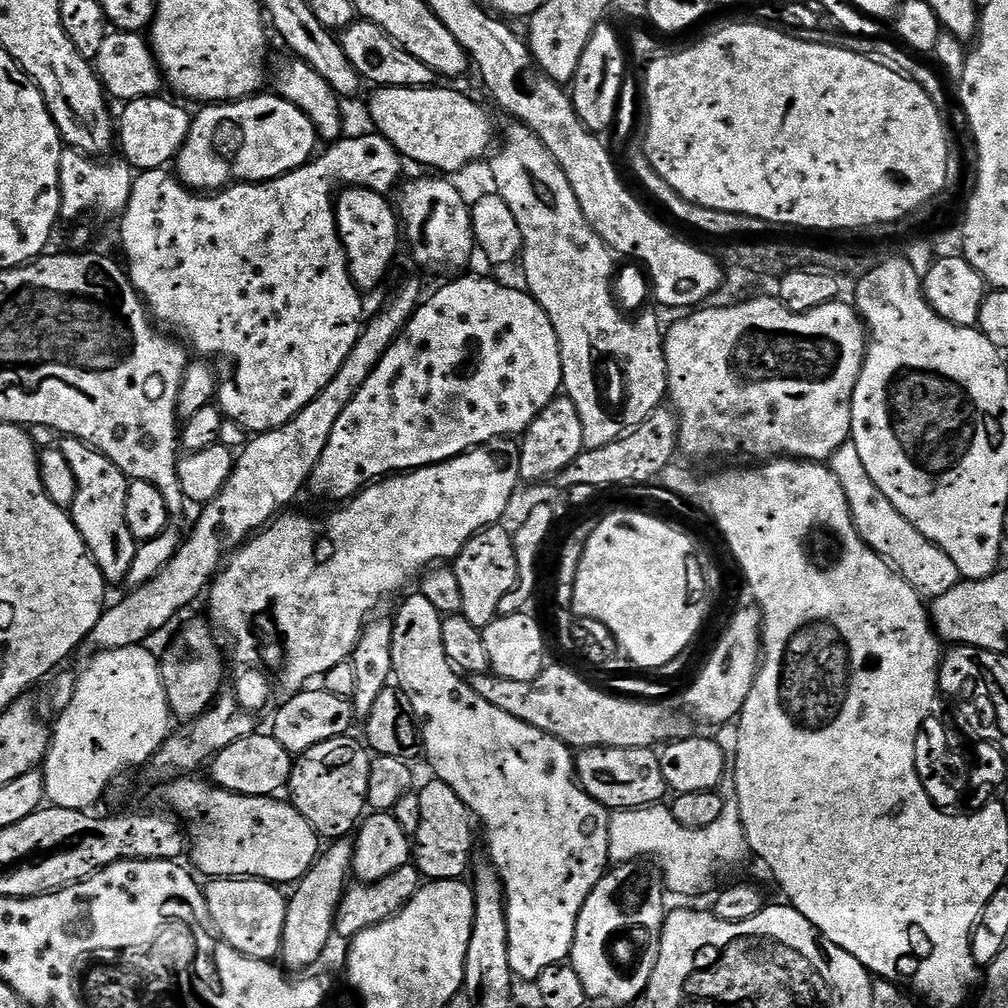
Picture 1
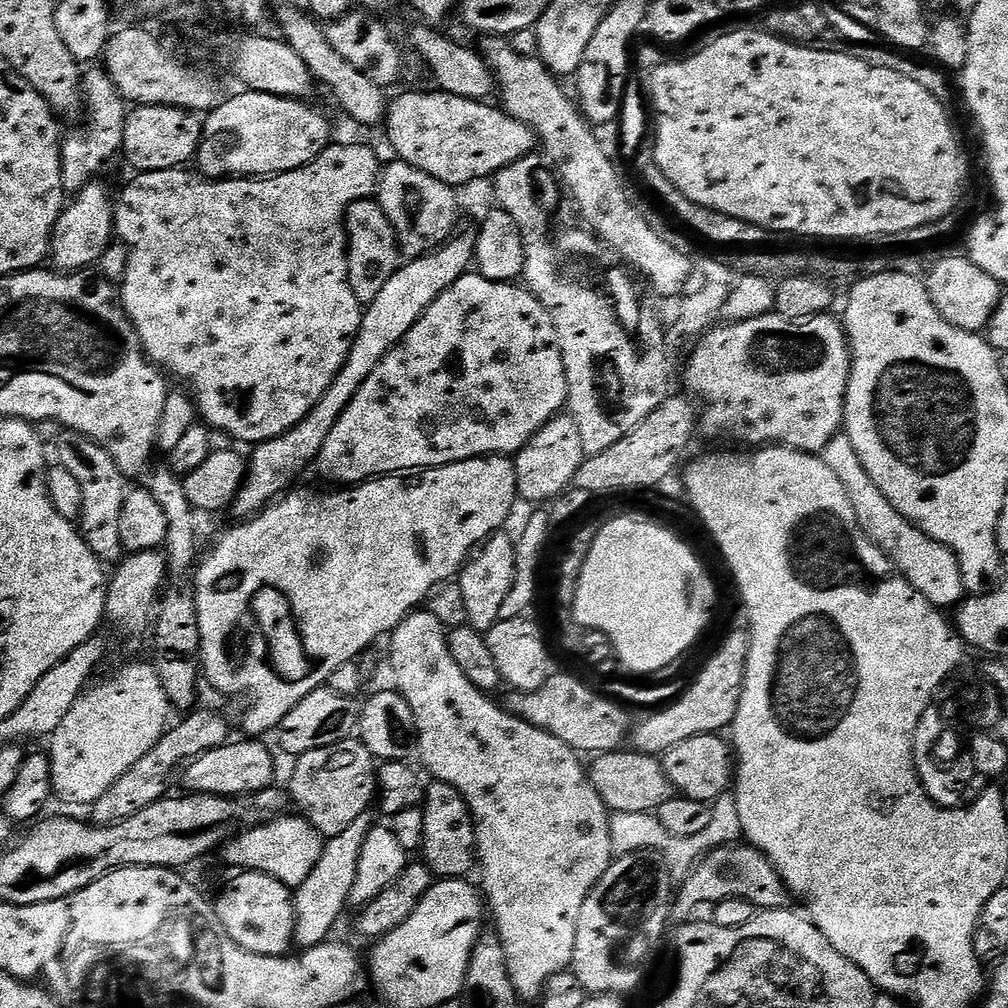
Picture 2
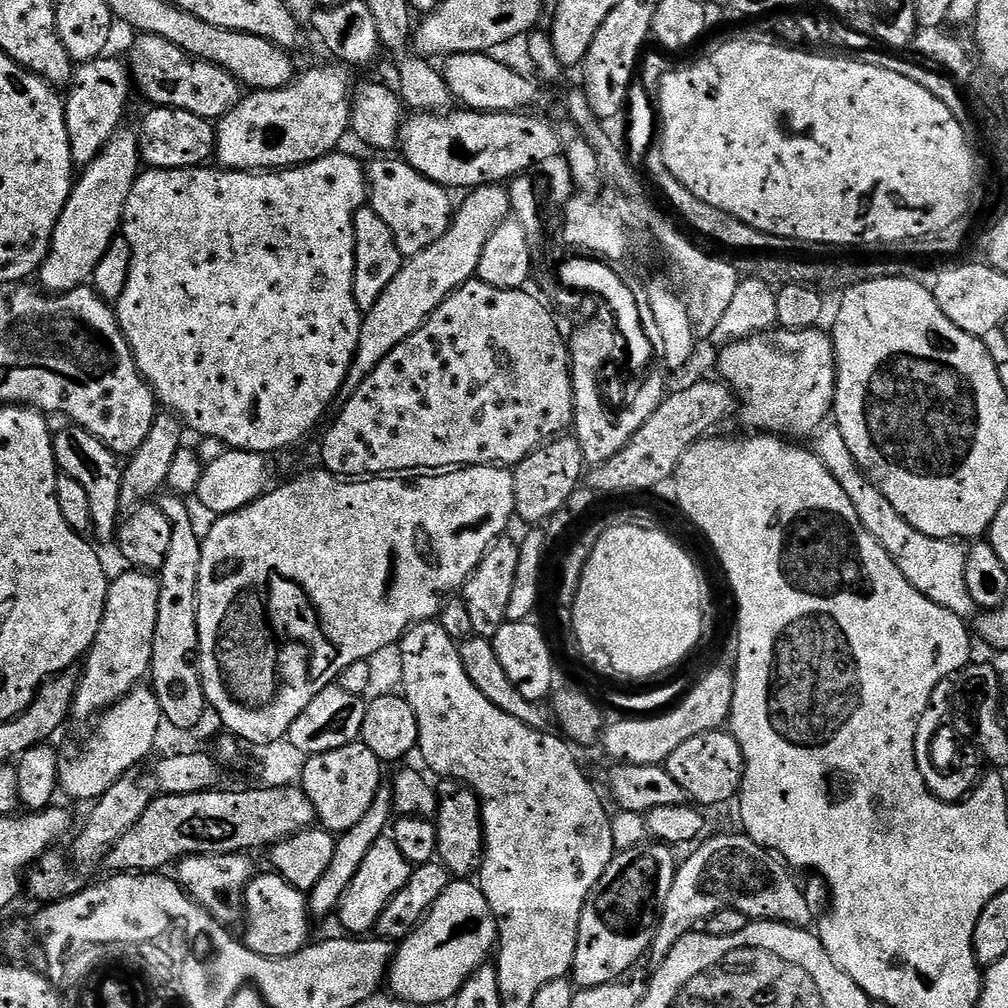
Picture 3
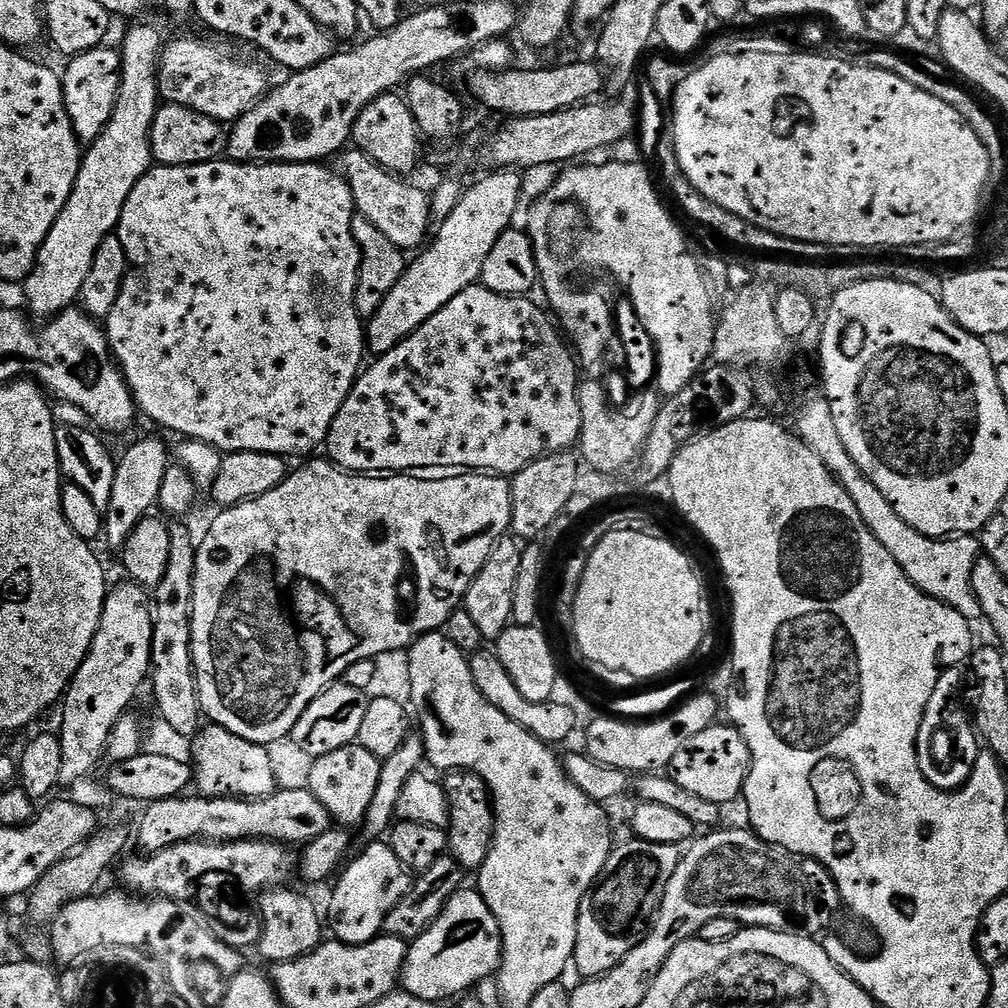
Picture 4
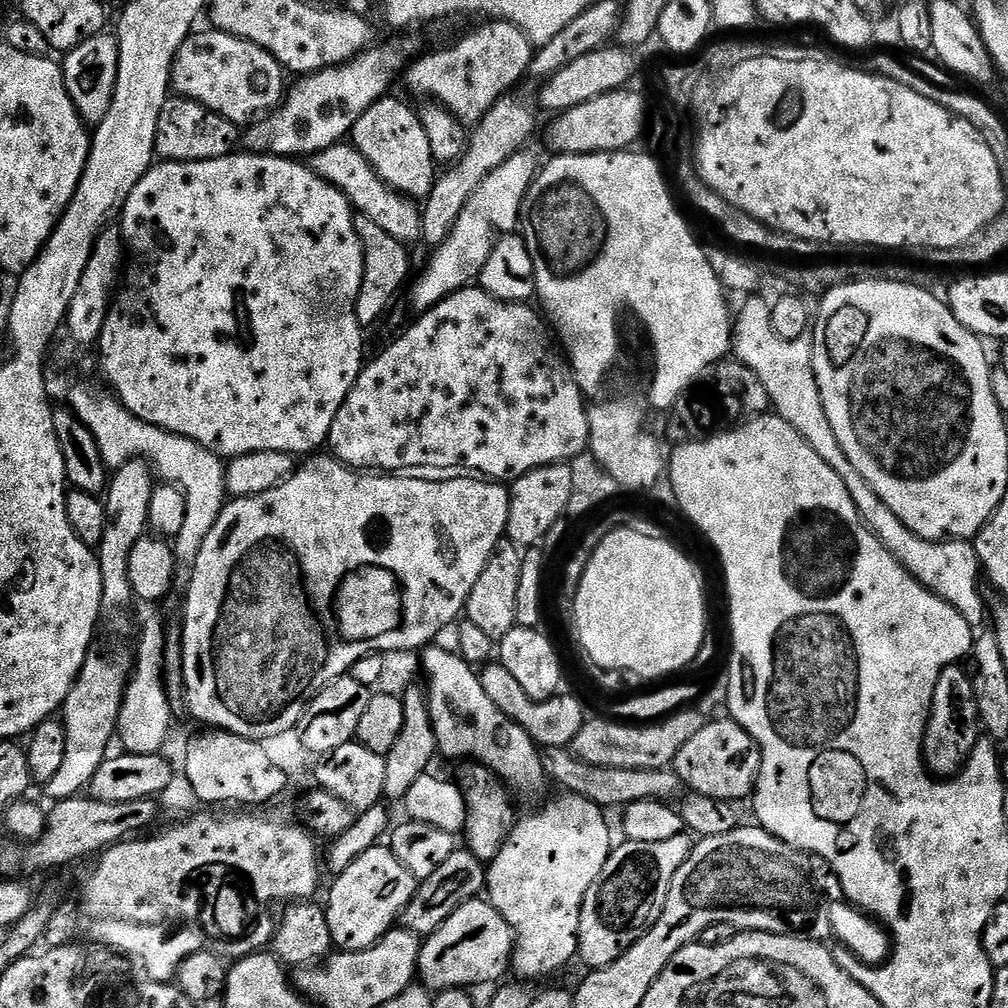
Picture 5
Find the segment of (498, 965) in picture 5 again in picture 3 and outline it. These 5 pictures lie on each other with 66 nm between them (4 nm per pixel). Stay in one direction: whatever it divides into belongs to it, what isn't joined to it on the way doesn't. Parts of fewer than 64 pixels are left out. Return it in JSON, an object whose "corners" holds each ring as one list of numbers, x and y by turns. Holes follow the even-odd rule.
{"corners":[[468,878,453,879,420,925,399,941,388,969,387,987,392,987,391,995,406,1003,447,1005,460,993,470,974,493,955,497,944,496,915,490,910,479,883]]}

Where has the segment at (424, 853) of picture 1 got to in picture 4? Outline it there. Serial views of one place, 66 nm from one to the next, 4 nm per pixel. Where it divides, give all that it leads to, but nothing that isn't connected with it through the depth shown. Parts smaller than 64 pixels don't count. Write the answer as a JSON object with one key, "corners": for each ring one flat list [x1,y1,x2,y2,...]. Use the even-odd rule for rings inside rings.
{"corners":[[452,770,443,777,444,793,448,798,448,852,465,870,479,870,492,849,492,836,496,832,496,814,492,811,492,798,486,782,473,772]]}

